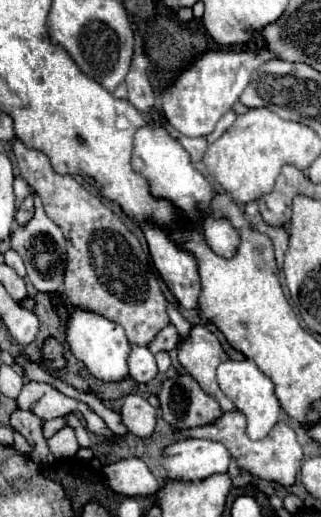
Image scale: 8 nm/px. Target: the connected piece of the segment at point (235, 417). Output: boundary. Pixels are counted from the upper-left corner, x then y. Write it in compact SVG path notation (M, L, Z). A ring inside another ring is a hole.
M237 410L223 412L217 420L213 420L213 424L207 424L207 426L201 426L201 428L189 428L185 432L179 430L179 434L183 438L207 438L207 440L215 440L215 442L225 444L229 454L237 460L241 470L245 470L245 472L249 472L257 478L263 478L263 480L279 482L281 486L291 486L295 482L297 470L299 470L301 460L303 460L303 450L297 442L295 430L289 424L279 422L271 428L271 432L265 438L251 440L245 434L245 416Z

